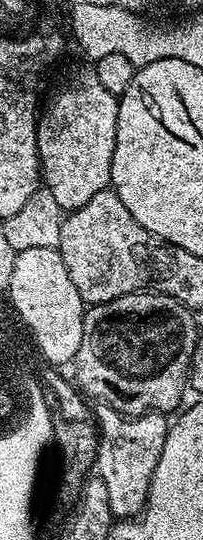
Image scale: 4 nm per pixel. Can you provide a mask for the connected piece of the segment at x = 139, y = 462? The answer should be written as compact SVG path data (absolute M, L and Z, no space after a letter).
M94 402L92 404L94 416L97 420L101 444L97 450L95 464L96 478L107 485L107 502L111 505L111 513L118 519L132 519L140 515L151 489L151 477L155 473L155 465L159 465L159 453L163 453L163 441L167 441L170 420L160 411L148 411L145 415L124 415L111 405Z

